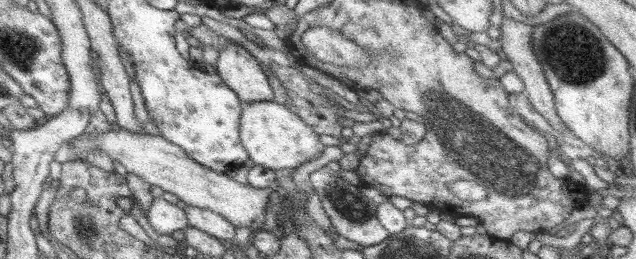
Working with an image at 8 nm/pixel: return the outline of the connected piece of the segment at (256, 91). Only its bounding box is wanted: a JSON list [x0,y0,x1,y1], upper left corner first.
[215,42,273,103]

